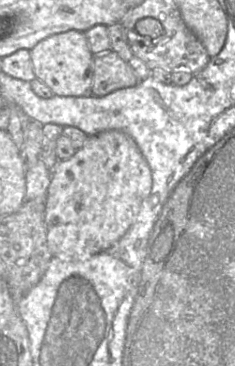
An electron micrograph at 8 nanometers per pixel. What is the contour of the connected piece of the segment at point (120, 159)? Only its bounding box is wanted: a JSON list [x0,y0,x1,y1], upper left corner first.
[44,130,151,261]

